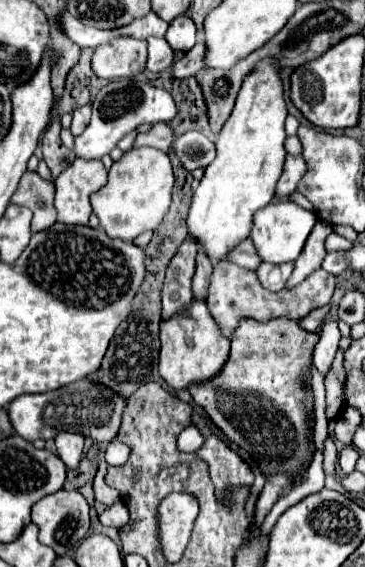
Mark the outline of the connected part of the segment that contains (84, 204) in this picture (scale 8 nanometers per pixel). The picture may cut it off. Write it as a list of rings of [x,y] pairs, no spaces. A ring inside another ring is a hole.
[[[77,157],[65,171],[61,171],[61,175],[55,179],[55,209],[59,215],[61,223],[67,225],[87,225],[89,215],[91,215],[91,203],[89,203],[89,195],[97,189],[101,189],[107,181],[107,169],[103,167],[103,163],[99,159],[87,161]]]

